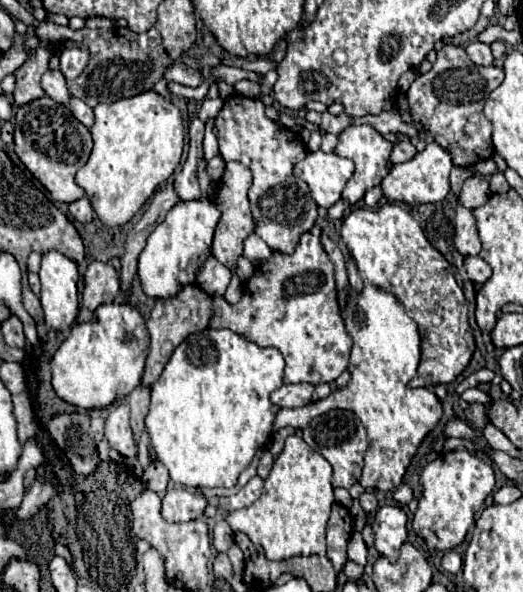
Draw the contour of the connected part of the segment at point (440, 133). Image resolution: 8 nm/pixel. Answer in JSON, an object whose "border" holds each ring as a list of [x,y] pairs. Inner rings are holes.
{"border":[[[445,44],[433,62],[433,68],[427,74],[417,76],[407,90],[411,118],[421,122],[435,142],[455,150],[455,166],[475,166],[495,152],[491,138],[493,126],[483,116],[483,104],[501,82],[503,70],[499,66],[477,66],[461,46]]]}

